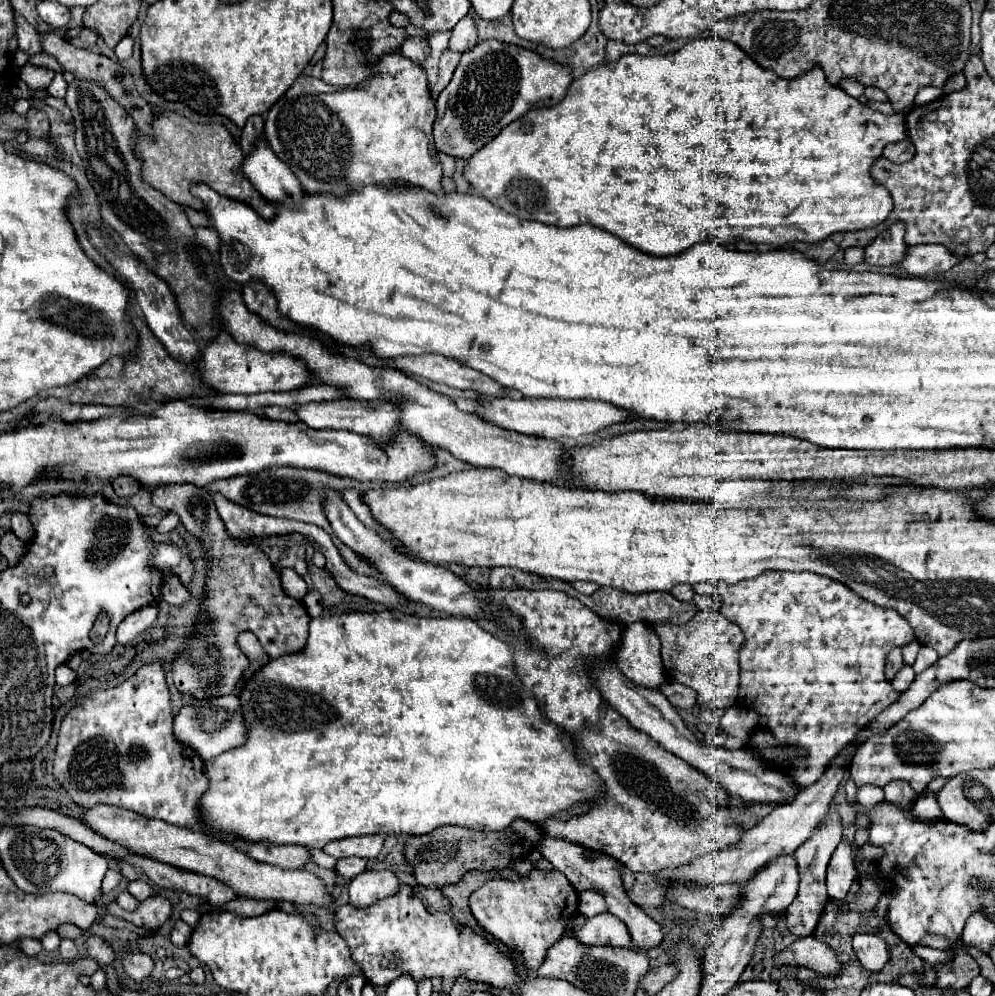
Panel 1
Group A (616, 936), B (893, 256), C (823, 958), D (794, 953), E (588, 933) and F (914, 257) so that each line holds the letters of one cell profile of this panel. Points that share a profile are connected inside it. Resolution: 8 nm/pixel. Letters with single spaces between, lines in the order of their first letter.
A E
B
C D
F

